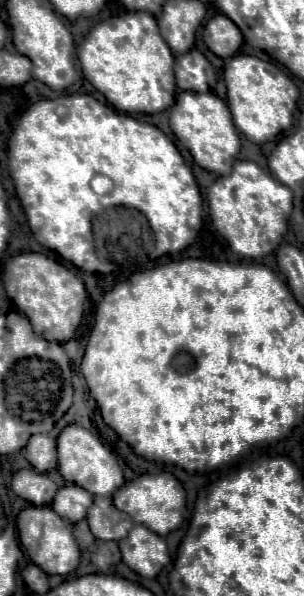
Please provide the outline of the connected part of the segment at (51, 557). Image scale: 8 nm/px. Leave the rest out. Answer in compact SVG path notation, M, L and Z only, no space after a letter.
M29 506L17 516L17 530L22 548L27 550L33 564L37 564L45 574L69 574L79 566L79 544L71 528L55 516L49 506Z

